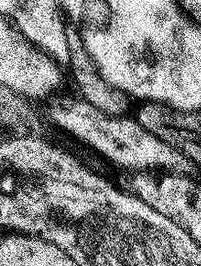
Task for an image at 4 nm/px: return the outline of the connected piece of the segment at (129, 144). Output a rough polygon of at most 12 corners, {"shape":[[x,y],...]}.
{"shape":[[80,99],[71,136],[135,173],[169,167],[172,148],[134,116]]}

